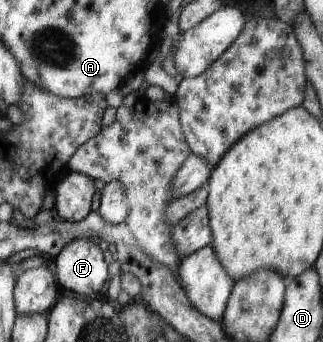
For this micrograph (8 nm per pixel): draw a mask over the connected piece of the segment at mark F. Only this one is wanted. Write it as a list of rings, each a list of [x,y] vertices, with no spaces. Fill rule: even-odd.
[[[91,238],[71,241],[52,261],[61,290],[70,289],[80,296],[94,296],[108,281],[108,263],[102,257],[102,249],[92,243]]]

